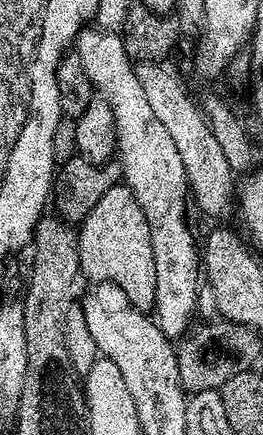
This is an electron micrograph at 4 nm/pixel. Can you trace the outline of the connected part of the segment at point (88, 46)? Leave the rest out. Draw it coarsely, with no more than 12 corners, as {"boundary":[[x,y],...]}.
{"boundary":[[88,25],[74,51],[114,113],[122,179],[150,225],[156,324],[197,318],[202,251],[173,138],[123,38]]}

